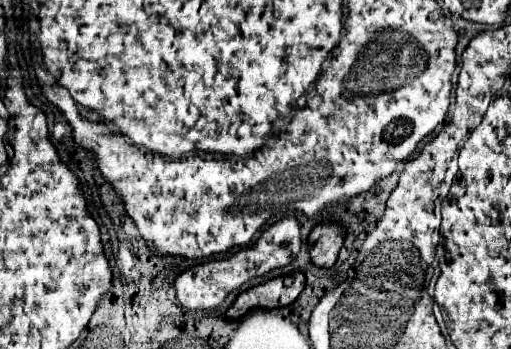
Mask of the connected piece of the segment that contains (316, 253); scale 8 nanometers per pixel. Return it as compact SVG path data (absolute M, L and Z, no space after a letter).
M323 224L315 226L309 234L309 256L317 268L331 268L337 260L337 254L343 246L343 226Z

